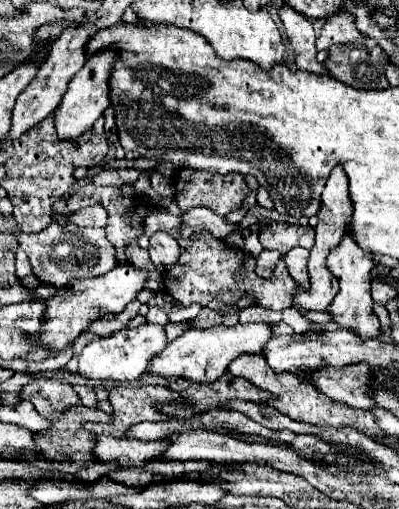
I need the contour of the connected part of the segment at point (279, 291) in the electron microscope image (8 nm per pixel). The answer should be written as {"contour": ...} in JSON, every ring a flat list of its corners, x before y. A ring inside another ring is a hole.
{"contour":[[198,233,190,239,184,239,180,243,182,255,178,263,162,275,164,291,178,303,178,305,190,305,200,303,202,307,210,307,212,311,218,311,220,315,238,313,252,305,250,295,254,303,260,303,262,307,274,311,282,311,292,305,292,293,296,293,298,285,296,281,290,281,290,273,286,271,284,263,280,261,276,271,272,273,272,279,262,279,255,273,256,259,246,255,242,249,232,249,224,245,220,239,212,237,210,233]]}

